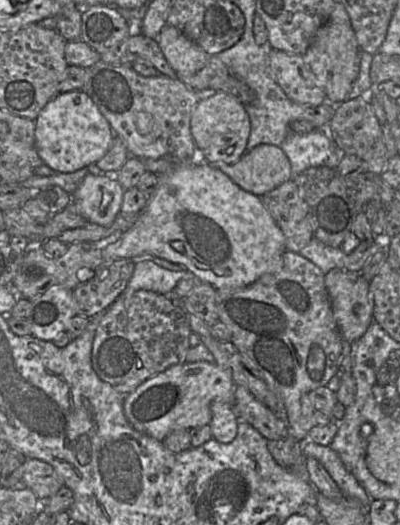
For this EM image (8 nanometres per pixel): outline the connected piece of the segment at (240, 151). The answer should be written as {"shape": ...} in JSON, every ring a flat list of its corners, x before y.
{"shape":[[224,92,200,95,193,109,190,122,191,135,197,148,197,155,208,163,234,164,246,151,250,135,250,119,243,104]]}

